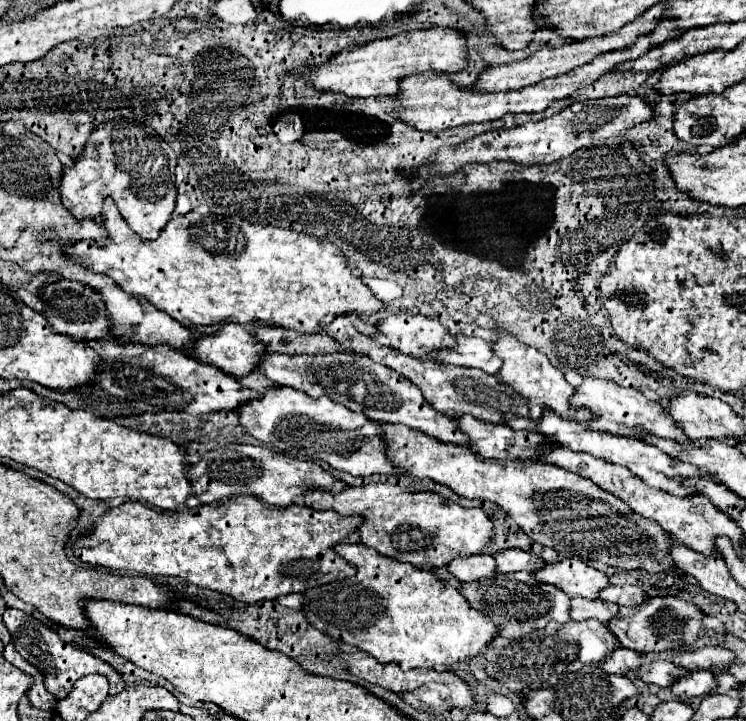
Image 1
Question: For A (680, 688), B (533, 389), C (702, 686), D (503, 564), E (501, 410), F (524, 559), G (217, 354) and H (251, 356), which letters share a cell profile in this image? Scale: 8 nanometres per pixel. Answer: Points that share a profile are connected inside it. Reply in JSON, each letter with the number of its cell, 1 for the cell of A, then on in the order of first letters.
{"A":1,"B":2,"C":1,"D":3,"E":4,"F":3,"G":5,"H":5}

